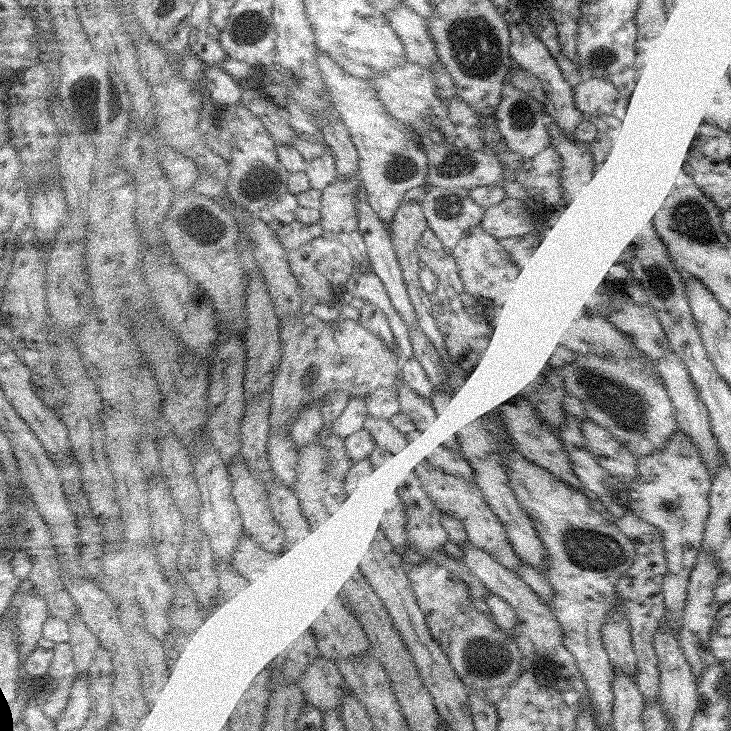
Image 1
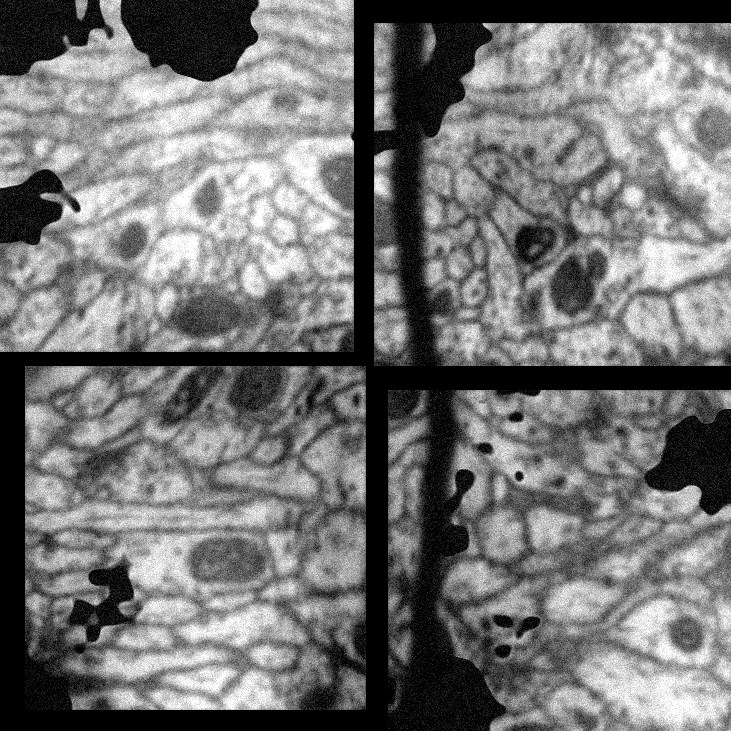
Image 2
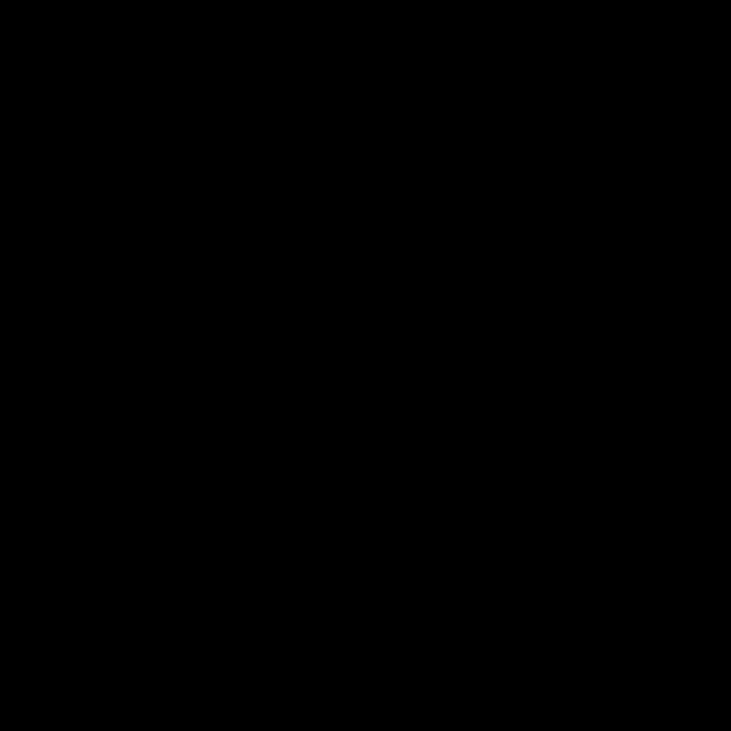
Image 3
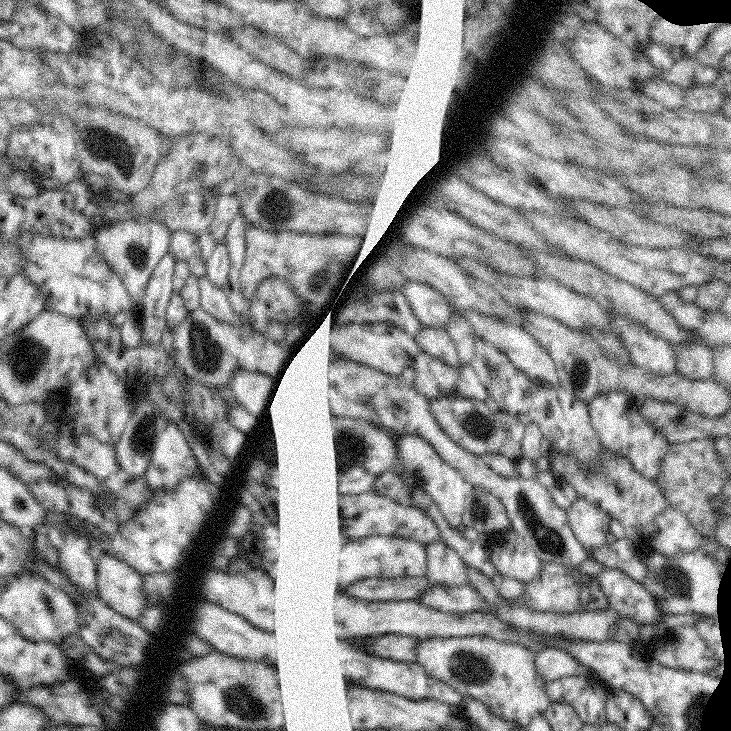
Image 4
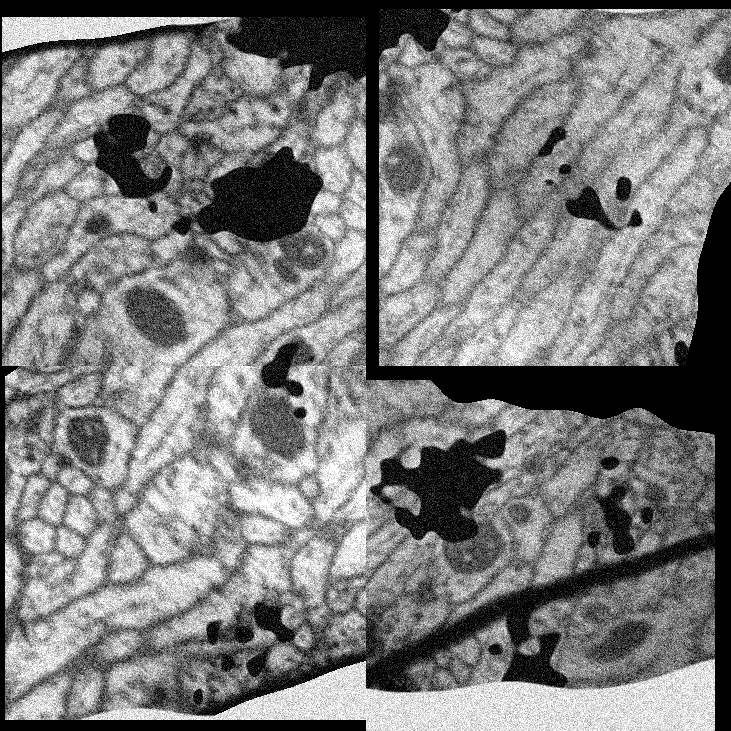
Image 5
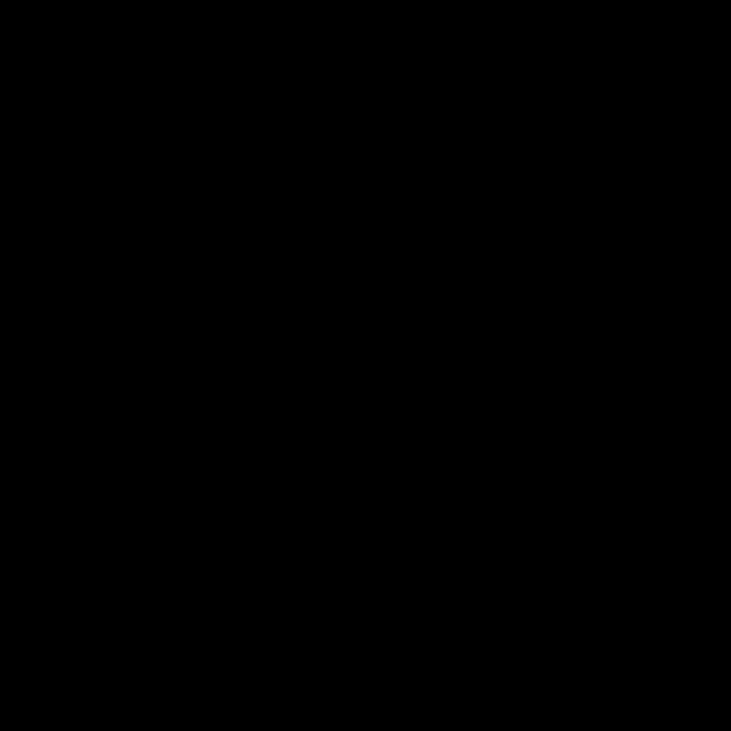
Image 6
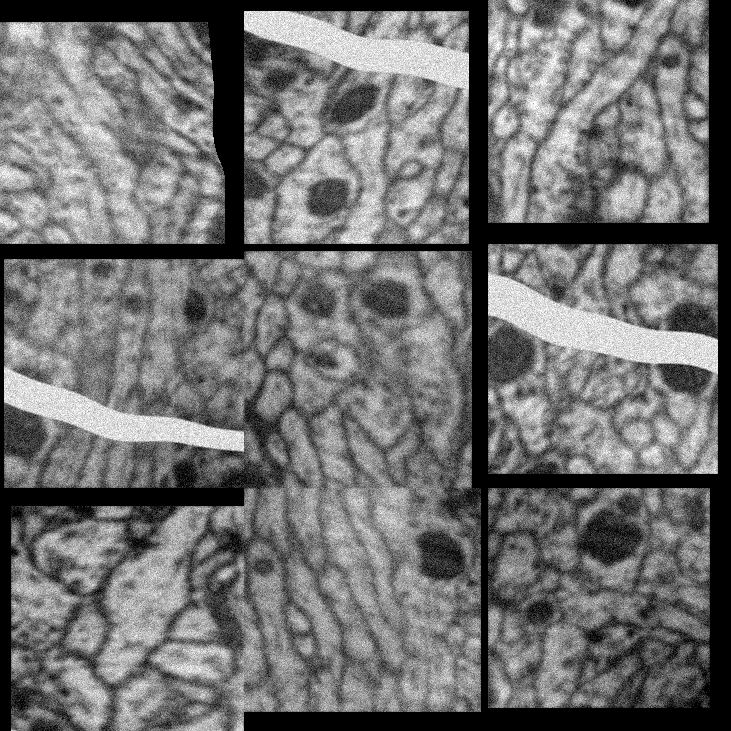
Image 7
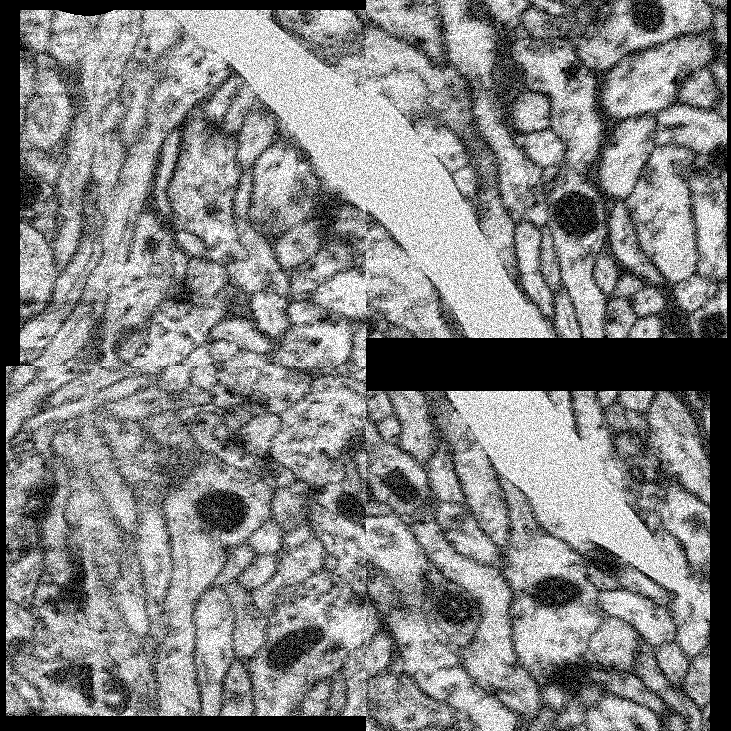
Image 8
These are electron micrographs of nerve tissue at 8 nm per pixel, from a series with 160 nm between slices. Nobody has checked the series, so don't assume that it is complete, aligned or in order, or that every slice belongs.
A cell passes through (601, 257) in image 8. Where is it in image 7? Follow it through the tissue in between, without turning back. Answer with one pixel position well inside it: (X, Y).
(317, 192)

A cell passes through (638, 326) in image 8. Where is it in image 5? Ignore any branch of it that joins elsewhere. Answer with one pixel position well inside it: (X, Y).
(127, 560)

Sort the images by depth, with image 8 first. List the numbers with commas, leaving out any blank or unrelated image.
8, 7, 2, 4, 5, 1

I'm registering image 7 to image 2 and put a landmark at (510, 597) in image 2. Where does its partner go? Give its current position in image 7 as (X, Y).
(89, 649)

